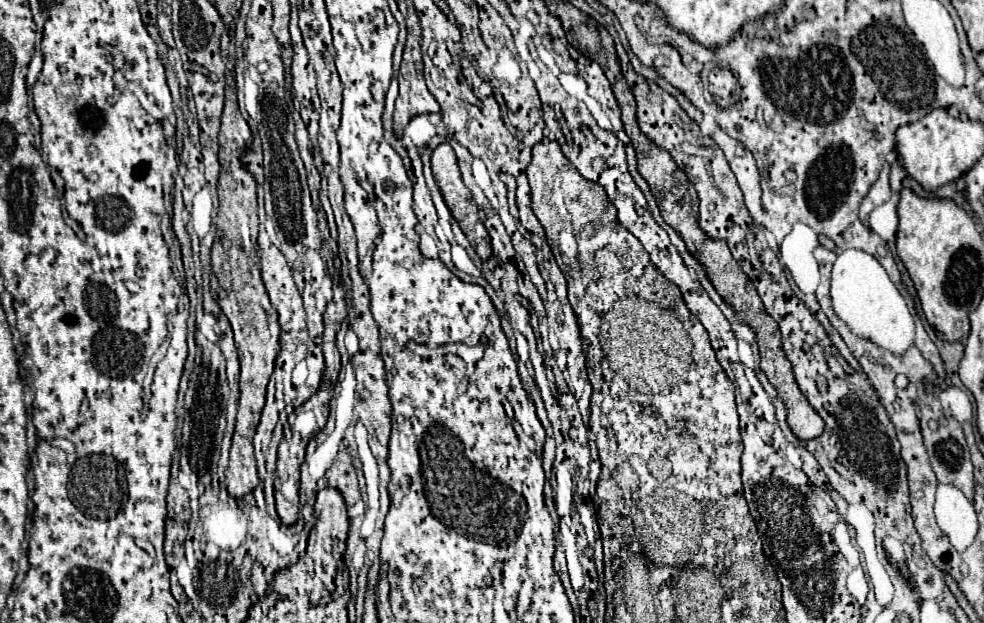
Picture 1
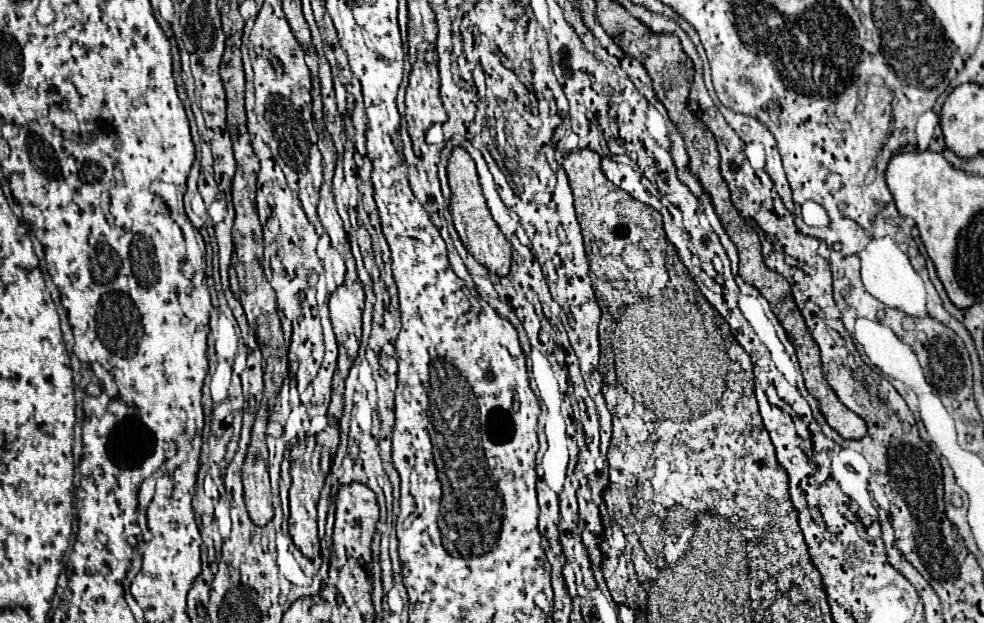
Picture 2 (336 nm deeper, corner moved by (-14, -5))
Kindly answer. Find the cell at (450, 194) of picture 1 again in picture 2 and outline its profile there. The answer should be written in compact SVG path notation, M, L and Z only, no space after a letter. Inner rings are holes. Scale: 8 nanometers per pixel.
M461 147L453 149L453 153L449 157L449 165L447 165L447 175L449 175L449 185L451 185L451 215L453 215L453 223L455 223L459 237L463 239L467 251L479 263L483 263L491 273L505 277L511 267L511 243L499 231L497 223L493 221L493 217L485 205L475 161L471 159L471 155L465 149L461 149Z

